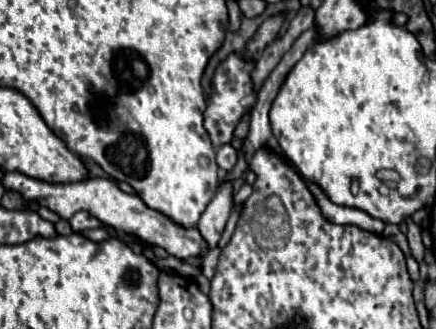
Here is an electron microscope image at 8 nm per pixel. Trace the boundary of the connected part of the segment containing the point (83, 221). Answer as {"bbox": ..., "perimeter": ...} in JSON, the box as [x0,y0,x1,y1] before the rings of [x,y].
{"bbox":[70,212,104,232],"perimeter":[[[76,212],[70,218],[70,224],[72,224],[74,232],[82,232],[88,228],[104,228],[104,224],[98,218],[94,218],[90,212]]]}

